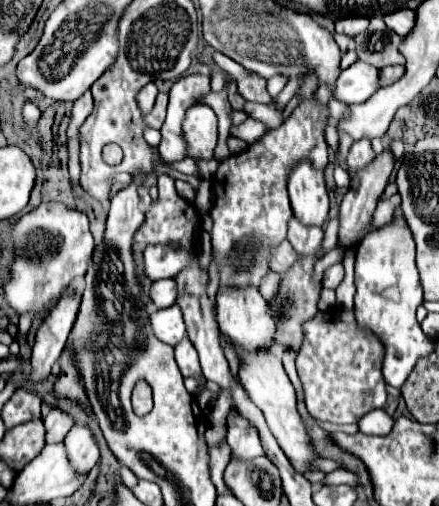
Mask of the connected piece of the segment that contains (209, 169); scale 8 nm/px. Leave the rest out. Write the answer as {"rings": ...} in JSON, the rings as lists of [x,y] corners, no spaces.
{"rings":[[[194,159],[196,165],[198,165],[198,175],[200,179],[208,179],[216,173],[216,167],[218,167],[218,161],[216,159]]]}

